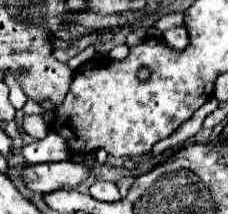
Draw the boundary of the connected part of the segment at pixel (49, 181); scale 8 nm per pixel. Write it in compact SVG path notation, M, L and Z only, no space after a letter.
M45 162L45 164L23 164L23 182L37 194L53 192L65 186L77 186L89 178L91 170L85 164Z

